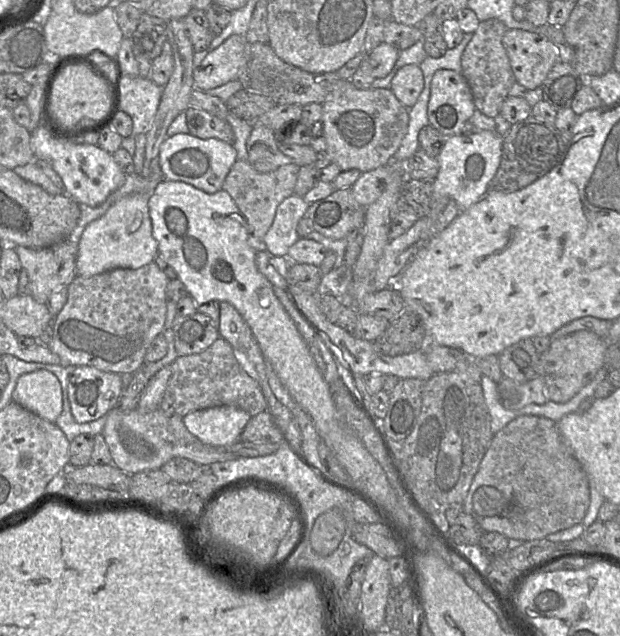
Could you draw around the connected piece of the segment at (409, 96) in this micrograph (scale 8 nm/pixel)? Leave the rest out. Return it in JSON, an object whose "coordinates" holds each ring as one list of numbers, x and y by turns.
{"coordinates":[[407,64,398,69,390,84,396,98,408,109,417,102,423,87,423,73,416,64]]}

